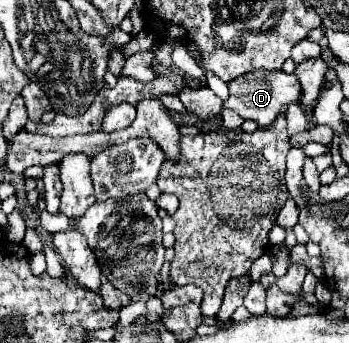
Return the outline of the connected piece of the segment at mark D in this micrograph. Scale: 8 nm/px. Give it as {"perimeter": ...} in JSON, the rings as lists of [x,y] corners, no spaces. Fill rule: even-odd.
{"perimeter":[[[255,70],[247,72],[229,84],[229,98],[223,100],[225,110],[237,112],[241,118],[251,118],[259,126],[267,126],[275,120],[277,114],[283,114],[287,110],[287,104],[297,104],[299,102],[299,92],[301,84],[295,78],[295,74],[285,74],[283,70]]]}

